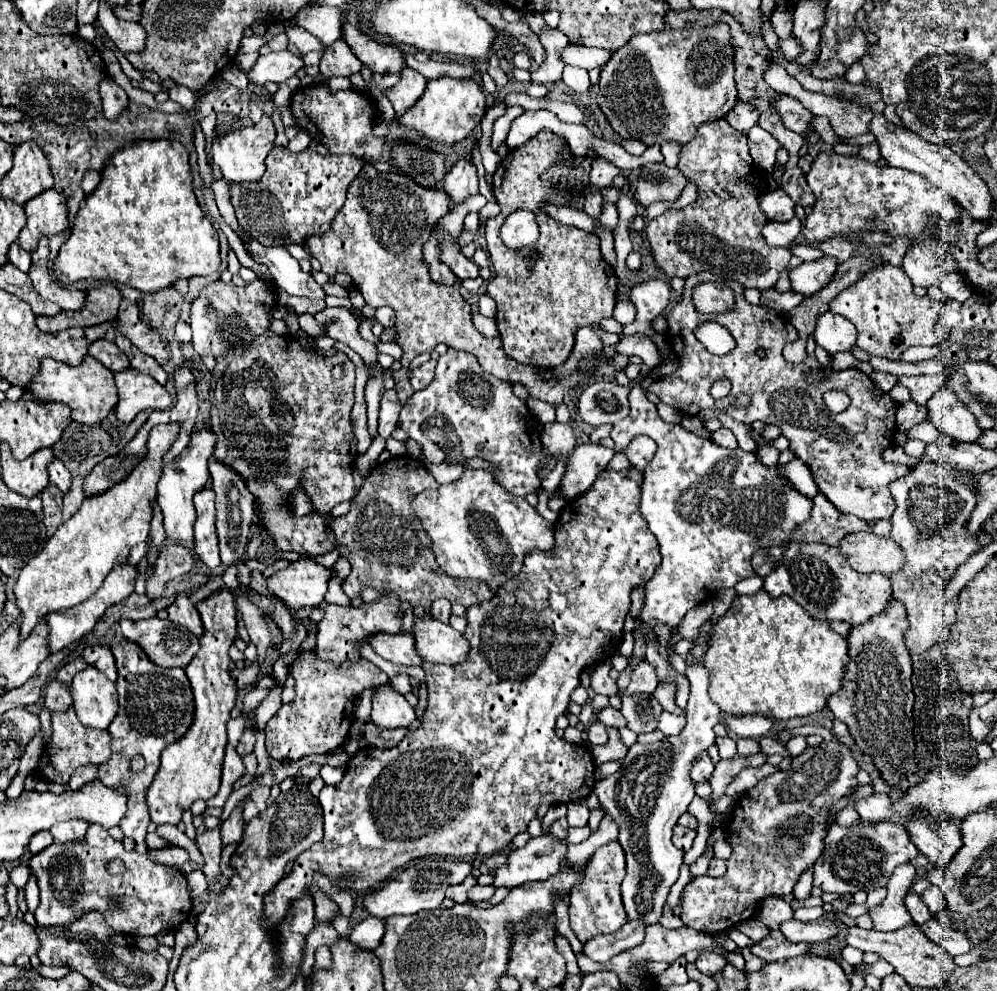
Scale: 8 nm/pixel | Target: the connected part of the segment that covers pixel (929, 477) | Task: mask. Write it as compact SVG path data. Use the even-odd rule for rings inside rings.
M919 462L905 478L891 482L889 488L897 502L897 508L891 516L891 538L903 550L905 564L899 568L899 572L885 576L891 580L893 598L907 606L909 630L905 634L905 642L915 656L931 648L937 640L943 604L947 602L945 588L955 570L981 550L977 536L965 528L977 498L967 484L961 484L953 476L951 468L939 466L935 462Z

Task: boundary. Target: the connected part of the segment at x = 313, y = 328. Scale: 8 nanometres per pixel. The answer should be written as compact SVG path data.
M299 314L297 318L299 318L301 330L303 330L307 336L311 336L311 338L315 338L315 340L327 336L325 326L319 324L319 322L315 322L315 316L313 316L313 314Z

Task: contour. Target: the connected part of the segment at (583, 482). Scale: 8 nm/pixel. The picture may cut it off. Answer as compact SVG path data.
M577 444L569 456L569 466L561 478L559 492L571 500L587 492L599 472L603 472L613 458L613 448L603 448L601 444Z

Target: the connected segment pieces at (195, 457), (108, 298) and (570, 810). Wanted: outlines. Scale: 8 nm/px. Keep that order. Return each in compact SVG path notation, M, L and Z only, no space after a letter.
M199 430L193 434L189 446L177 456L173 458L169 464L165 464L163 468L163 476L157 484L157 504L161 508L163 514L163 526L165 526L165 534L167 540L179 542L181 546L185 546L187 550L191 550L195 562L199 560L199 556L193 550L193 522L195 522L195 506L193 506L193 494L197 494L199 490L205 488L207 478L209 478L209 470L207 470L207 458L211 458L215 450L215 434L211 430Z
M103 284L101 288L87 290L85 308L79 312L61 312L57 316L37 316L37 326L41 332L53 334L73 326L95 326L117 318L121 304L121 292L113 284Z
M569 802L567 804L567 822L569 826L587 826L589 810L585 802Z

